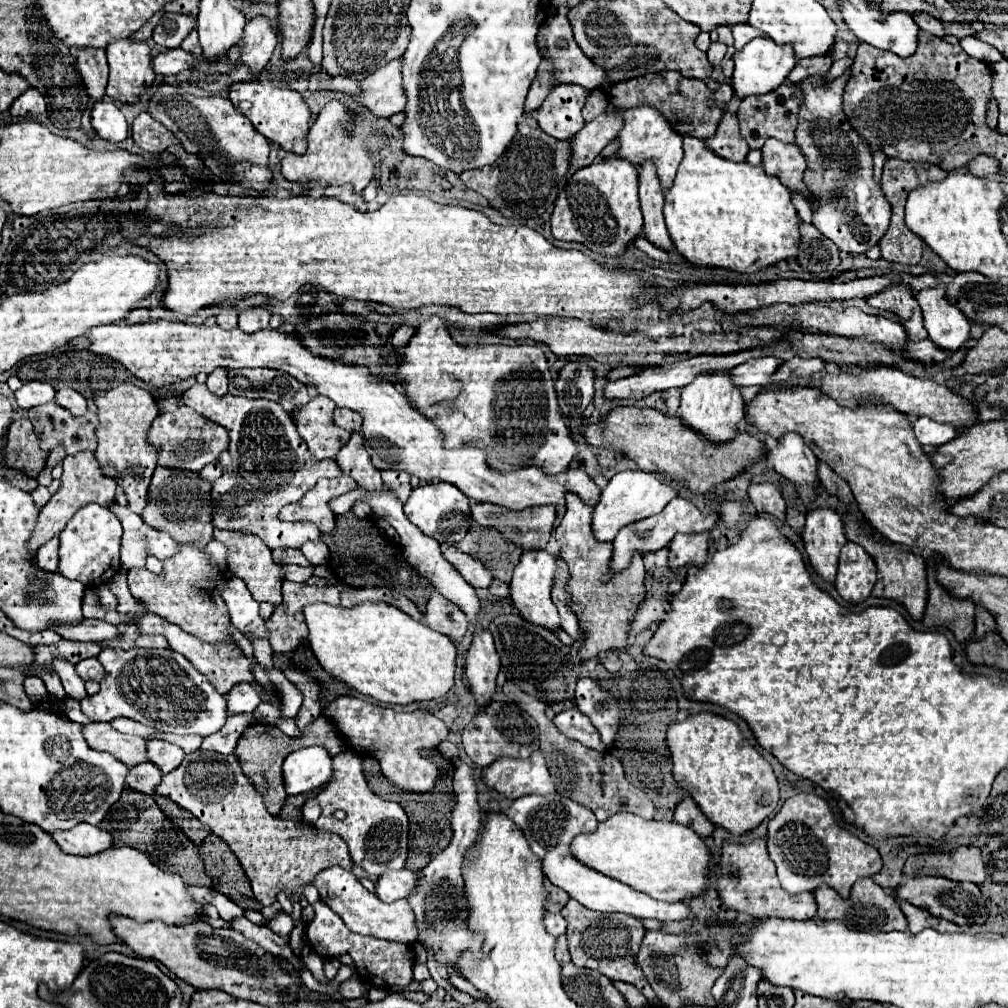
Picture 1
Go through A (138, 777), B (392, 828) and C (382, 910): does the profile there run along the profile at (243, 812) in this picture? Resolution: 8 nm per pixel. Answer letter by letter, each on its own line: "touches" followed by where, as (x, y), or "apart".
A: touches (157, 785)
B: touches (340, 837)
C: touches (329, 867)

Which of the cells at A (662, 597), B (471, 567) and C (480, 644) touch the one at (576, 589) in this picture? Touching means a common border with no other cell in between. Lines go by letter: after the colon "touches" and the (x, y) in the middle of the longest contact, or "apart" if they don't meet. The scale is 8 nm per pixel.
A: touches (643, 596)
B: apart
C: apart

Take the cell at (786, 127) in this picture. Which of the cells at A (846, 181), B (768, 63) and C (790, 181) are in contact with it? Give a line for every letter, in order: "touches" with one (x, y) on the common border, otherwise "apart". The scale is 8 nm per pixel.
A: touches (797, 112)
B: touches (764, 93)
C: touches (776, 139)

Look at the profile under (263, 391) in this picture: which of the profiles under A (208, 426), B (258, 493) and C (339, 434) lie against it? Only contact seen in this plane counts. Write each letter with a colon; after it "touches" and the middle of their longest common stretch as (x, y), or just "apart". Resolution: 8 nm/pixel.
A: apart
B: touches (262, 397)
C: touches (301, 405)

